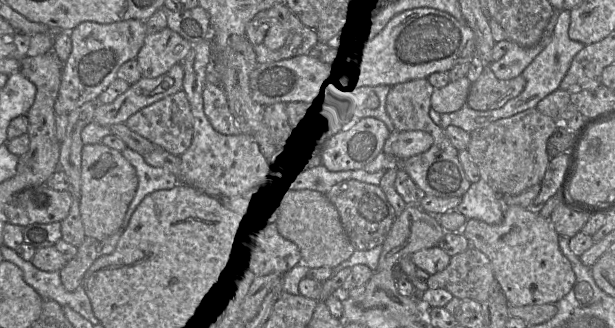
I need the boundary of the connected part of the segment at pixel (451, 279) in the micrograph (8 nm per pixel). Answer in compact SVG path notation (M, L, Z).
M471 246L465 252L452 256L443 271L430 275L428 288L445 289L453 297L482 303L492 294L495 282L490 260Z

